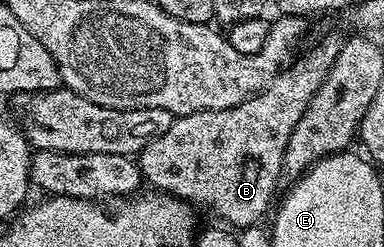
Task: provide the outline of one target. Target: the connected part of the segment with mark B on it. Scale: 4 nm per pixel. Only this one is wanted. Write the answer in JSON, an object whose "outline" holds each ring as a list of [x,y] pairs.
{"outline":[[[328,32],[325,36],[318,37],[308,49],[305,47],[280,71],[257,96],[242,101],[237,108],[223,108],[217,112],[202,110],[175,117],[170,130],[151,140],[138,154],[141,177],[147,183],[149,180],[152,183],[149,185],[153,189],[175,196],[177,200],[186,200],[193,206],[201,204],[202,207],[209,208],[214,215],[221,216],[225,220],[221,220],[225,225],[233,229],[243,230],[251,228],[252,225],[259,225],[262,221],[260,219],[267,214],[268,207],[270,212],[277,199],[276,183],[282,180],[286,142],[290,142],[290,134],[294,134],[298,118],[306,114],[310,98],[314,98],[318,86],[322,86],[322,82],[330,74],[334,58],[338,58],[340,53],[341,43],[342,36],[336,32]]]}

